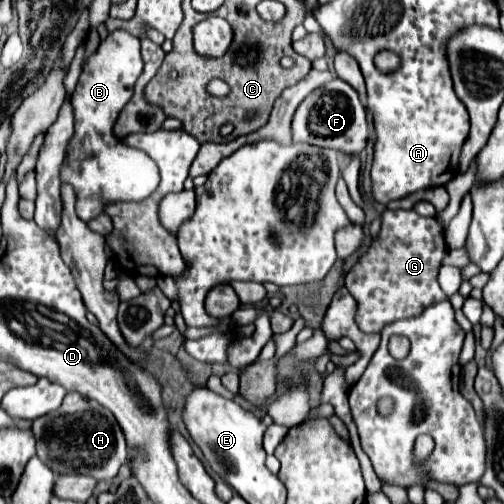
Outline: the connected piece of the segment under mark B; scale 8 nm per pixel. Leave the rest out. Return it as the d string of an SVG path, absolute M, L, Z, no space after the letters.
M112 31L100 47L86 59L84 71L80 75L80 81L72 93L72 105L74 105L74 117L76 117L76 127L74 127L74 137L68 143L68 155L62 167L62 181L70 183L76 191L78 197L78 215L84 221L90 221L98 217L104 209L104 203L110 201L142 201L144 197L152 195L156 191L160 173L156 163L138 149L130 149L120 139L114 137L112 127L122 111L122 107L128 103L128 99L134 93L134 83L138 75L142 73L142 57L140 57L140 41L128 33L128 31Z

